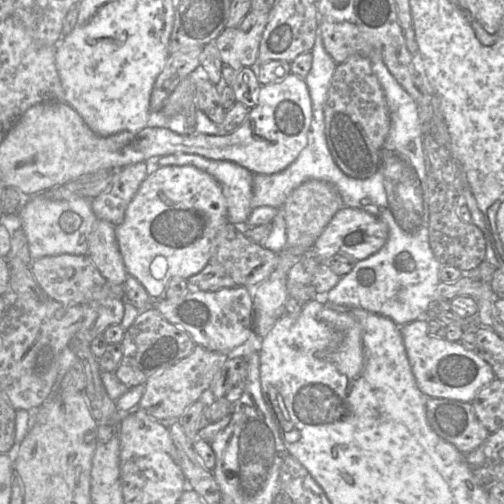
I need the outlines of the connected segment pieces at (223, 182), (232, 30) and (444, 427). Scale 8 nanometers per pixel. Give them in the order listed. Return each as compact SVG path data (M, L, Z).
M174 153L157 158L158 166L191 165L210 174L221 186L227 203L228 222L245 225L252 212L254 174L231 161L209 159L198 154Z
M250 10L236 27L225 27L214 43L223 65L235 71L256 67L261 37L270 11Z
M428 397L425 407L431 428L462 454L476 449L490 434L478 420L471 402Z

